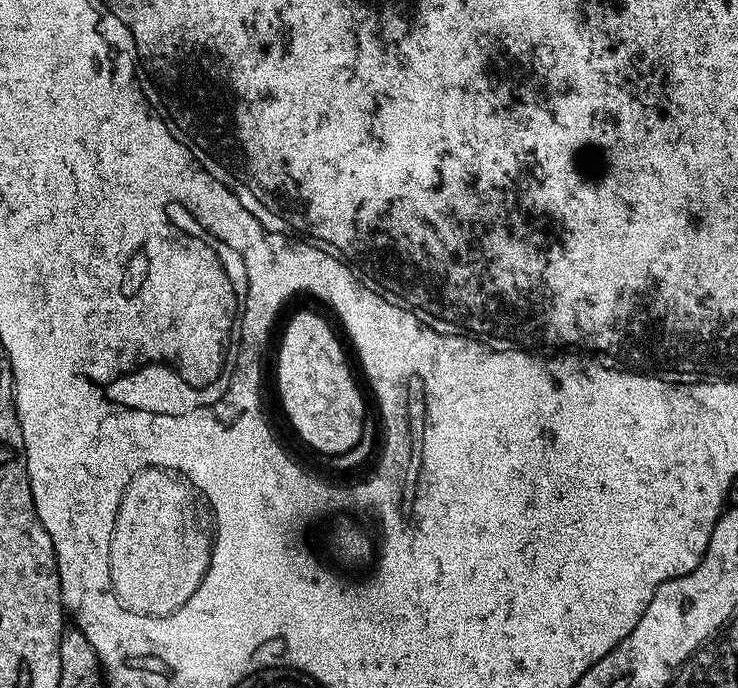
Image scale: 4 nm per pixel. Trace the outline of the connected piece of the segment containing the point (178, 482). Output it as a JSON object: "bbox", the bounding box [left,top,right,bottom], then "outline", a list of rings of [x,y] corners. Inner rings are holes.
{"bbox":[110,468,213,616],"outline":[[[146,468],[128,484],[118,506],[114,530],[110,538],[110,578],[112,592],[123,608],[139,616],[170,616],[185,607],[197,595],[204,581],[204,570],[212,557],[213,537],[200,525],[193,489],[179,475],[163,468]]]}

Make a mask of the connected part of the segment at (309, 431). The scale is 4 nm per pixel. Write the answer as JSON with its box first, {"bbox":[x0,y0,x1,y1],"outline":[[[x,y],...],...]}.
{"bbox":[276,310,368,458],"outline":[[[302,310],[289,320],[278,348],[276,384],[284,414],[306,445],[335,458],[341,453],[340,438],[348,451],[359,444],[361,424],[342,422],[362,423],[368,410],[335,332],[318,313]]]}

